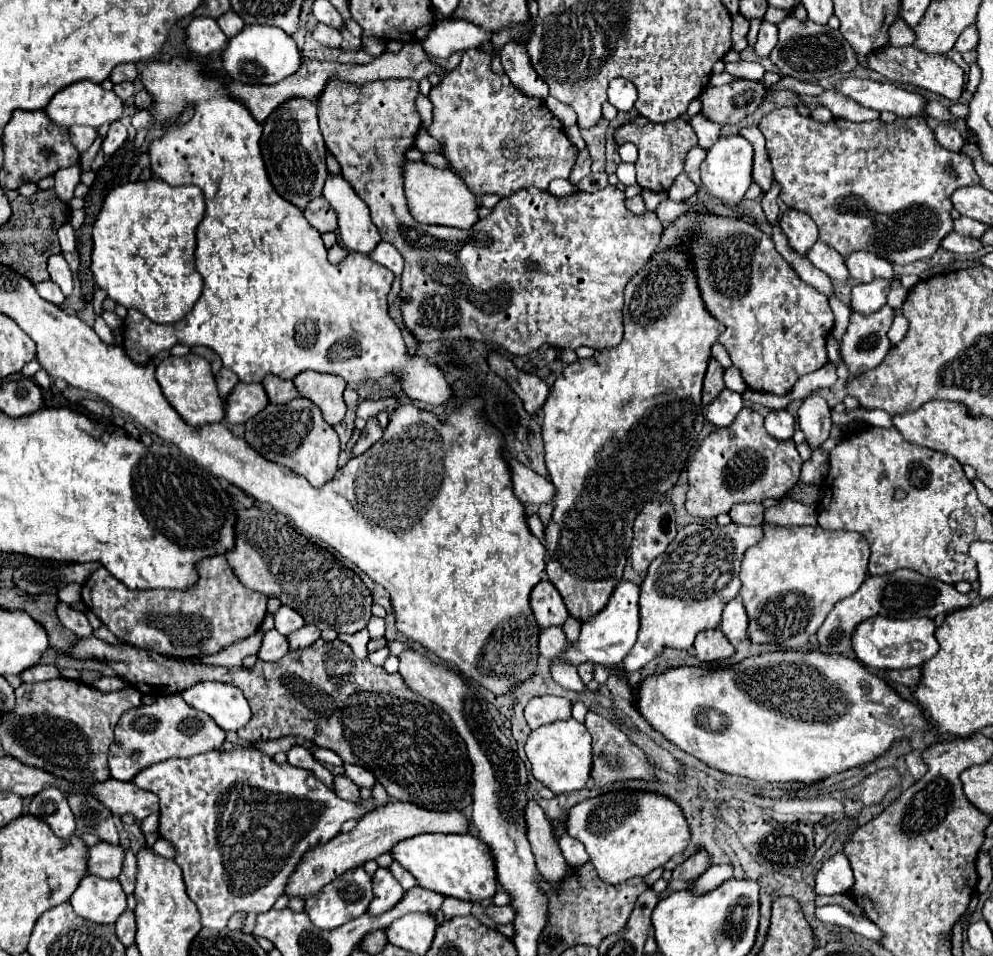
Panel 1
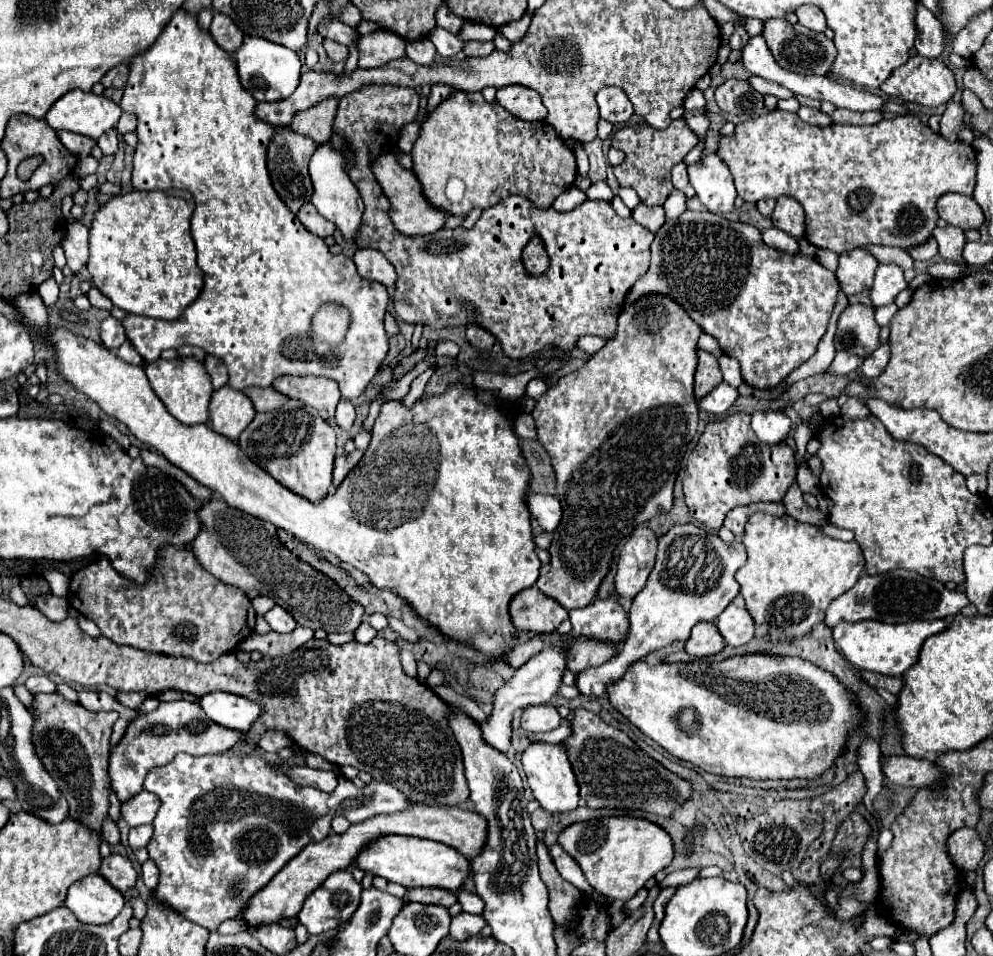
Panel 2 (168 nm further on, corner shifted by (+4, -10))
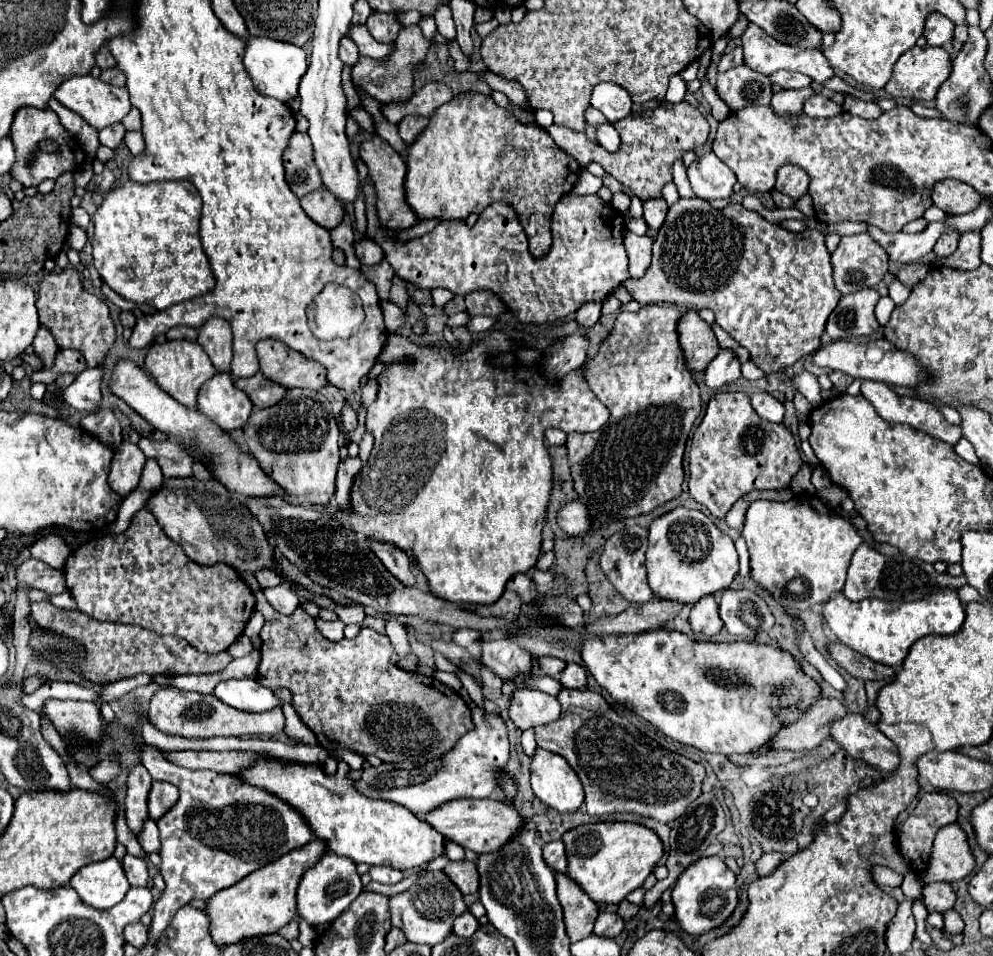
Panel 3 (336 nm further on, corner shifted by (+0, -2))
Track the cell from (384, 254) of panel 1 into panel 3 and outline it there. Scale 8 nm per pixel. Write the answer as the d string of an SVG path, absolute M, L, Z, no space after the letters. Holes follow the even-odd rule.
M363 239L355 243L355 253L363 265L375 265L383 259L383 249L373 239Z

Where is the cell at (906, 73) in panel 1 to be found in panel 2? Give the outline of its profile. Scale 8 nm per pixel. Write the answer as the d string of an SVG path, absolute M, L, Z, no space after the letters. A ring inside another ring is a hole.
M915 55L907 63L897 67L879 89L889 97L899 97L903 101L935 107L935 105L945 105L947 101L953 99L957 91L957 83L955 83L953 71L947 65L943 65L939 59L927 59L923 55Z

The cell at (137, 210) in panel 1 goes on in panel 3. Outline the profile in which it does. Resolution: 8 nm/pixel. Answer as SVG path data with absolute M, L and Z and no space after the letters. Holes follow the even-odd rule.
M127 181L111 189L97 213L93 215L95 269L99 271L103 281L123 299L133 303L149 303L159 311L167 309L173 303L205 295L215 287L215 275L201 247L199 217L201 197L191 181L153 181L147 185Z

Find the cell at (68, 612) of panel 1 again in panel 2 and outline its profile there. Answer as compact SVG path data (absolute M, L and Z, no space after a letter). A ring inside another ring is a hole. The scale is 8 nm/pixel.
M43 595L37 599L37 609L51 621L63 621L67 615L67 599L59 599L55 595Z

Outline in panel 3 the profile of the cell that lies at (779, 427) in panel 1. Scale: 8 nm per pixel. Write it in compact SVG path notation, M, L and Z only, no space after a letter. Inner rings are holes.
M755 393L751 395L751 405L753 409L757 411L757 415L765 421L771 421L771 423L781 423L783 421L783 405L769 393Z

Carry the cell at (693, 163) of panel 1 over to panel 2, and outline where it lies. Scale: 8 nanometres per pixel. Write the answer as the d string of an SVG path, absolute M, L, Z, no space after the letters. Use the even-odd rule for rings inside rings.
M679 163L673 167L673 187L683 191L687 195L687 199L691 199L695 195L689 179L687 179L687 165L685 163Z

